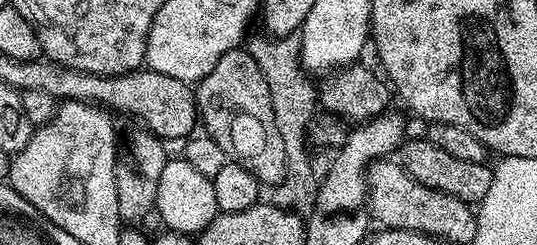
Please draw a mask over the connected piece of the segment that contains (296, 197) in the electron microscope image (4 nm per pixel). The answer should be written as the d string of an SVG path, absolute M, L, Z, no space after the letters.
M299 30L284 37L264 37L256 37L252 41L250 39L246 48L258 63L263 78L266 79L266 85L270 88L272 110L278 133L282 135L282 143L286 146L287 161L286 175L282 183L273 186L270 201L280 209L306 215L311 212L316 202L320 182L306 151L308 122L318 111L319 90L314 83L312 85L306 81L308 77L300 63L301 35Z

